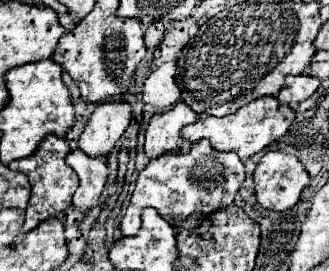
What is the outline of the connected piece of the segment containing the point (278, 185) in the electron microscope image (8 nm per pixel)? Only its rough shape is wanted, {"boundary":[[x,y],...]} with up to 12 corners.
{"boundary":[[267,152],[255,168],[255,196],[289,210],[309,184],[303,164]]}

